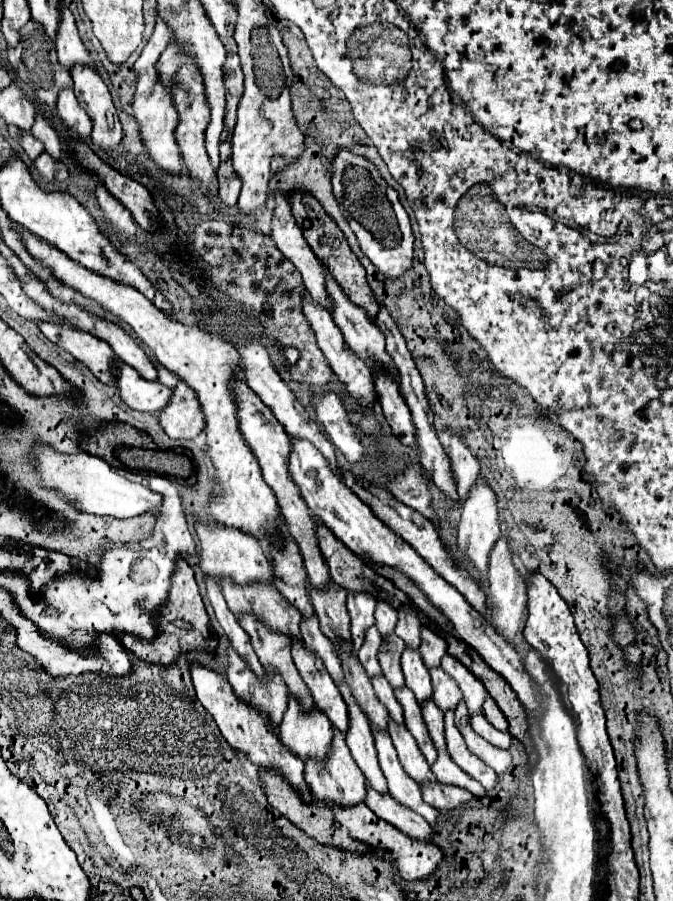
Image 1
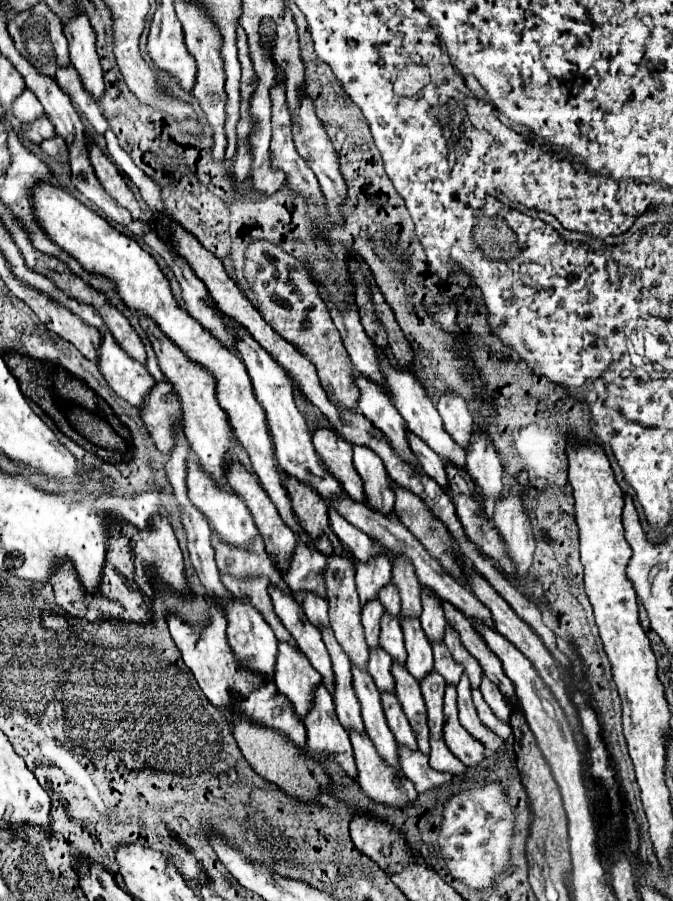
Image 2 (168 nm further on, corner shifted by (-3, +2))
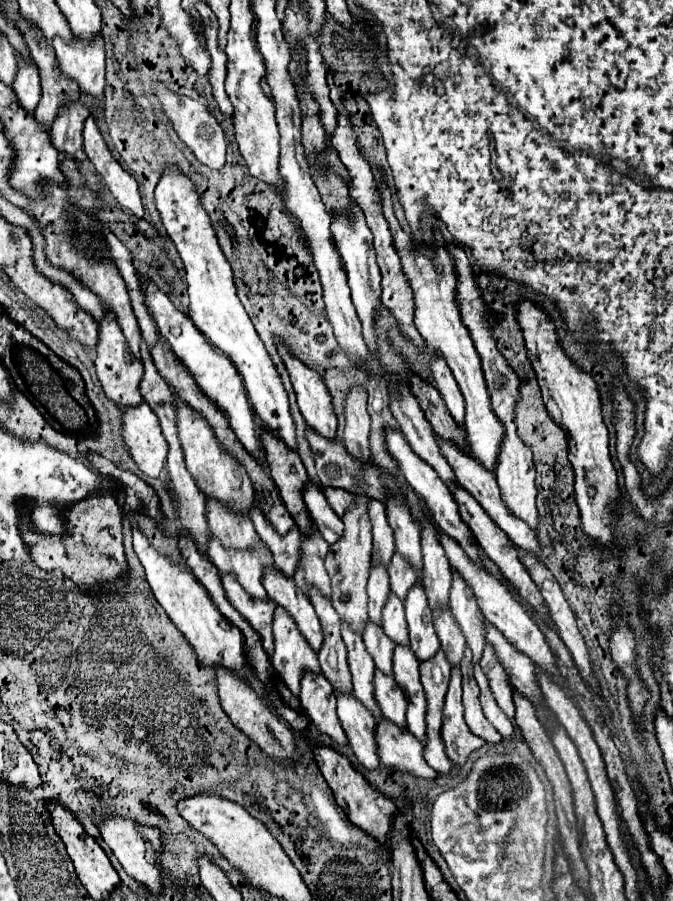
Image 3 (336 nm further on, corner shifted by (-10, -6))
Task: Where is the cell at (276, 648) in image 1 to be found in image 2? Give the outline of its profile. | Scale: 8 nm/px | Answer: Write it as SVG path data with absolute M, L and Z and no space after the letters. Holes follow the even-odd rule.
M222 576L222 582L236 598L252 604L262 612L264 620L272 624L272 630L280 642L294 644L290 632L284 628L284 624L280 622L280 618L272 608L272 600L268 594L268 580L236 580L234 576Z

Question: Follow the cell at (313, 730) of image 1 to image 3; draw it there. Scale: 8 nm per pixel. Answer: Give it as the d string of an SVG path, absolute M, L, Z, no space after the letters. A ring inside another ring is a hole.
M275 608L275 620L273 620L273 636L275 636L275 656L271 660L275 672L279 678L299 696L301 692L301 678L305 672L321 674L317 652L305 642L297 626L293 624L291 616L283 608Z

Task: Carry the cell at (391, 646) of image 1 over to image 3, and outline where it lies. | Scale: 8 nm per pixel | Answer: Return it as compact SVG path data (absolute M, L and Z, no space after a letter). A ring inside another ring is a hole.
M389 596L385 610L383 610L383 632L399 646L409 646L409 630L405 622L405 610L403 602L395 600L395 596Z

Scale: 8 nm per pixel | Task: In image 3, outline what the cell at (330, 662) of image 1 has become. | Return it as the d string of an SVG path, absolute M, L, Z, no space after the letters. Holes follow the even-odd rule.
M319 532L315 536L303 536L303 562L299 564L299 572L293 576L295 584L303 594L309 594L309 588L317 588L327 598L331 596L329 576L325 572L323 560L329 550L329 544L321 538Z

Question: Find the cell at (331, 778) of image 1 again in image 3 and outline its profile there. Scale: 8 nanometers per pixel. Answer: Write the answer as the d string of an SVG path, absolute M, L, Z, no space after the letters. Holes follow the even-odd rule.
M323 674L303 676L299 700L311 722L317 726L319 734L331 738L339 746L347 746L347 736L335 712L335 692Z

